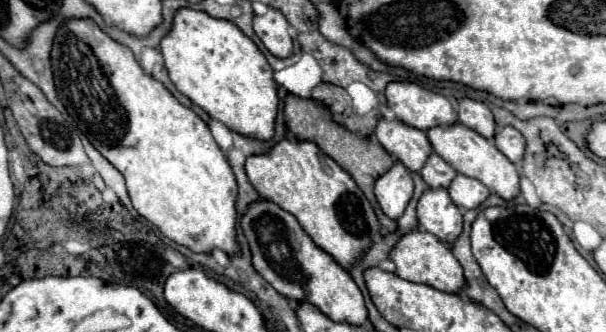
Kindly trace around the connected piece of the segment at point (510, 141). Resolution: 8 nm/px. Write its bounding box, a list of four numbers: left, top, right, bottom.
[493,127,525,161]

